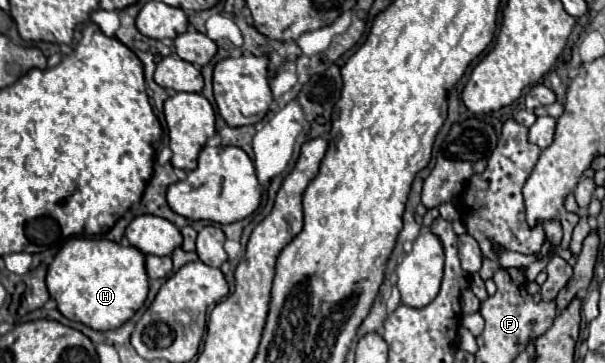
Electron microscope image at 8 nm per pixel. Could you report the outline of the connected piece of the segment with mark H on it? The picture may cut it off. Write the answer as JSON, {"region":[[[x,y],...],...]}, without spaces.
{"region":[[[70,237],[48,267],[46,285],[50,297],[56,299],[60,313],[72,321],[80,321],[96,331],[116,329],[126,323],[146,301],[148,275],[144,267],[144,257],[146,255],[136,247],[122,247],[120,243],[108,241],[103,237]]]}

